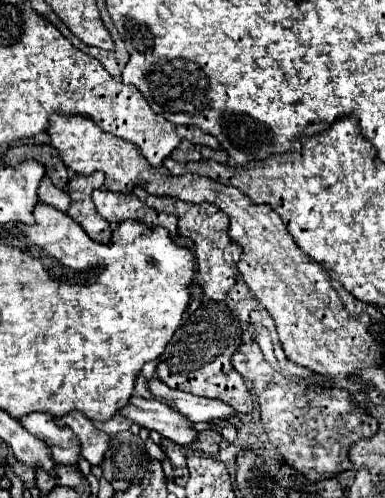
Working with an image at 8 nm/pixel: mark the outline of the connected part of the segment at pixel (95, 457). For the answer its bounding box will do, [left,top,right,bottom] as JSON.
[56,411,108,465]

